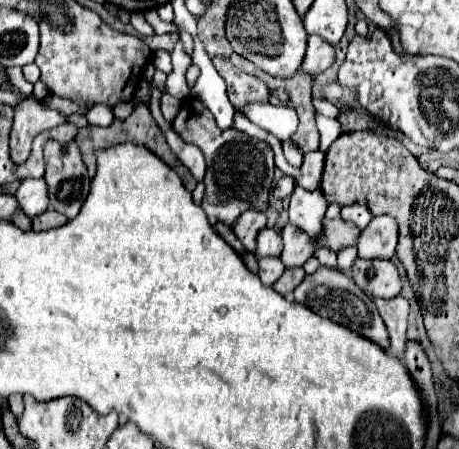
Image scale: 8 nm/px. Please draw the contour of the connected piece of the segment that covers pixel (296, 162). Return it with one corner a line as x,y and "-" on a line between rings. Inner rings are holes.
288,141
284,143
284,155
286,155
286,161
292,165
292,167
300,167
302,165
302,153
298,149
294,149

